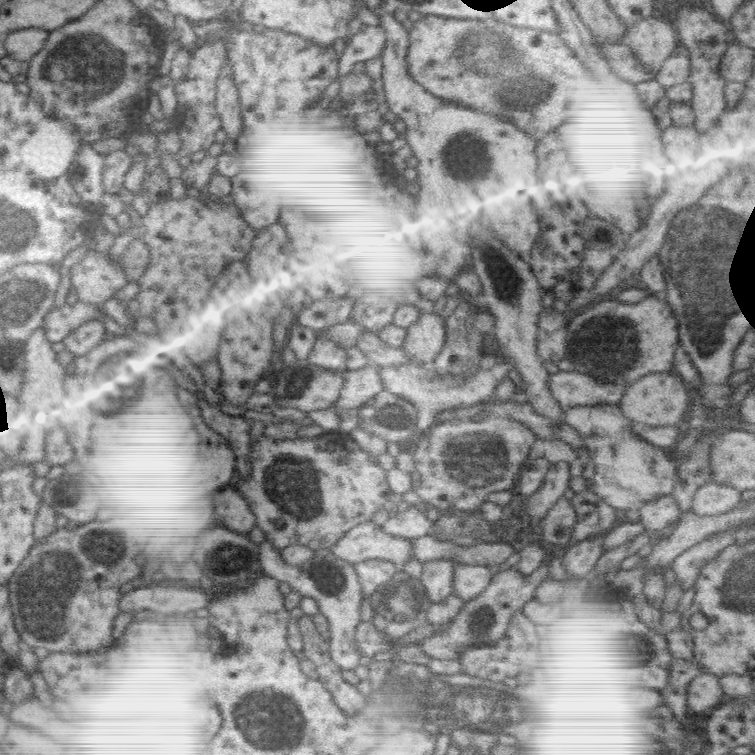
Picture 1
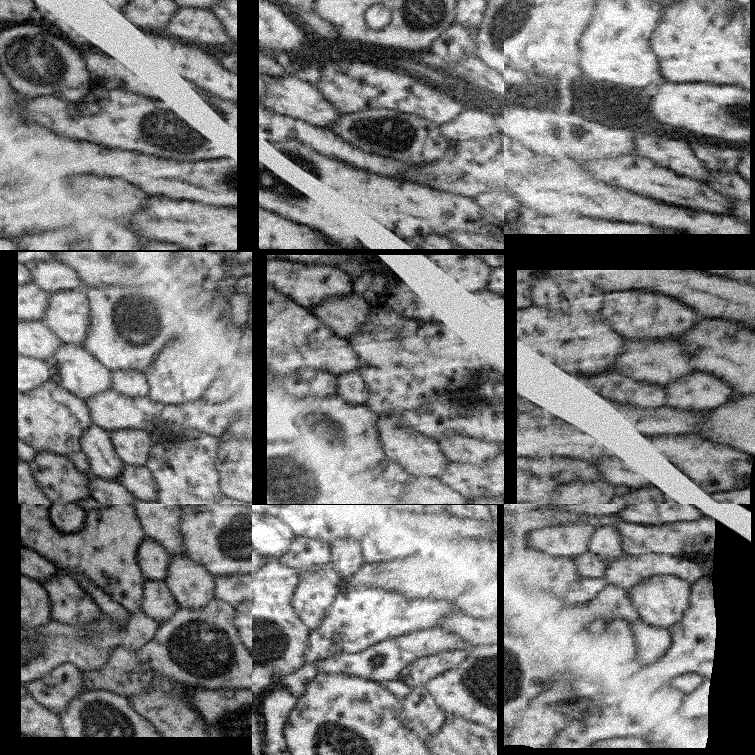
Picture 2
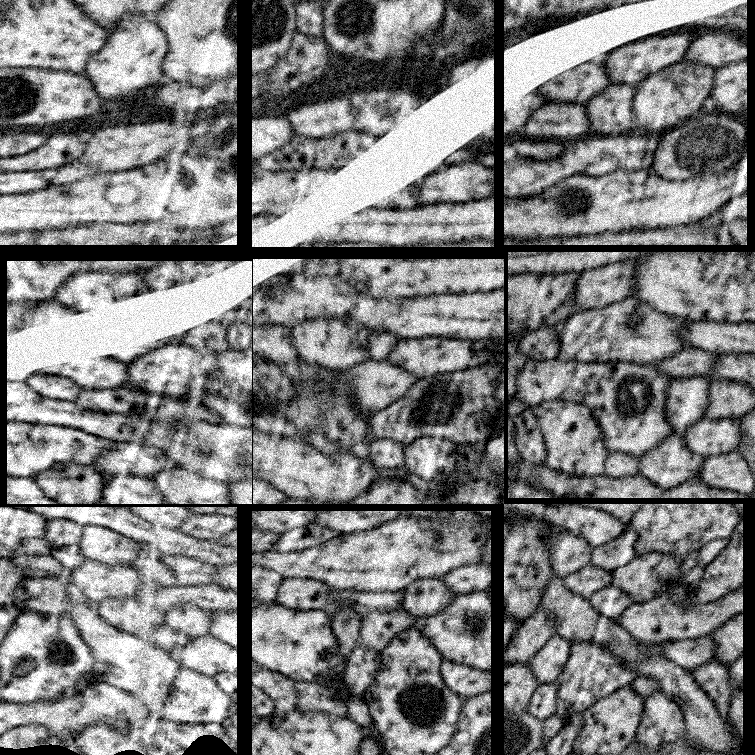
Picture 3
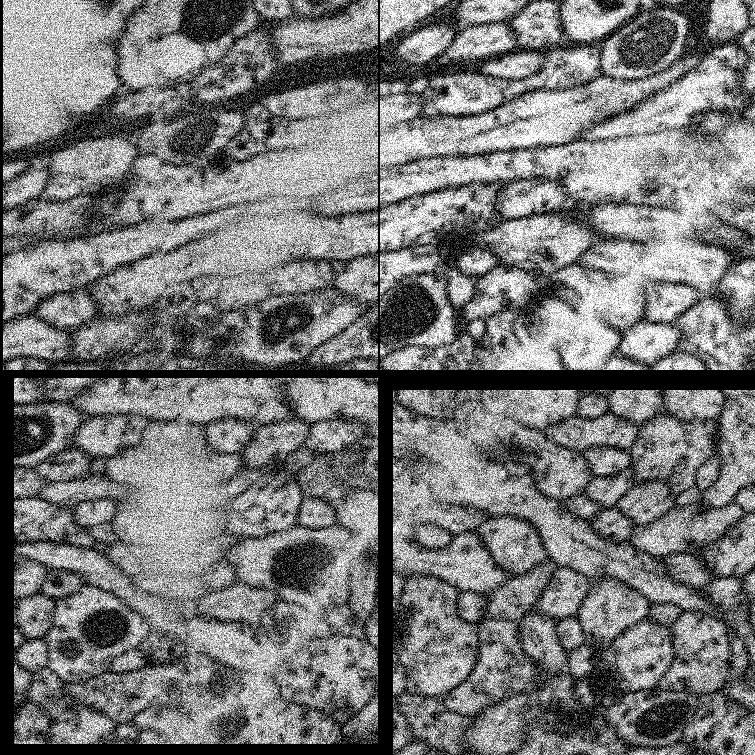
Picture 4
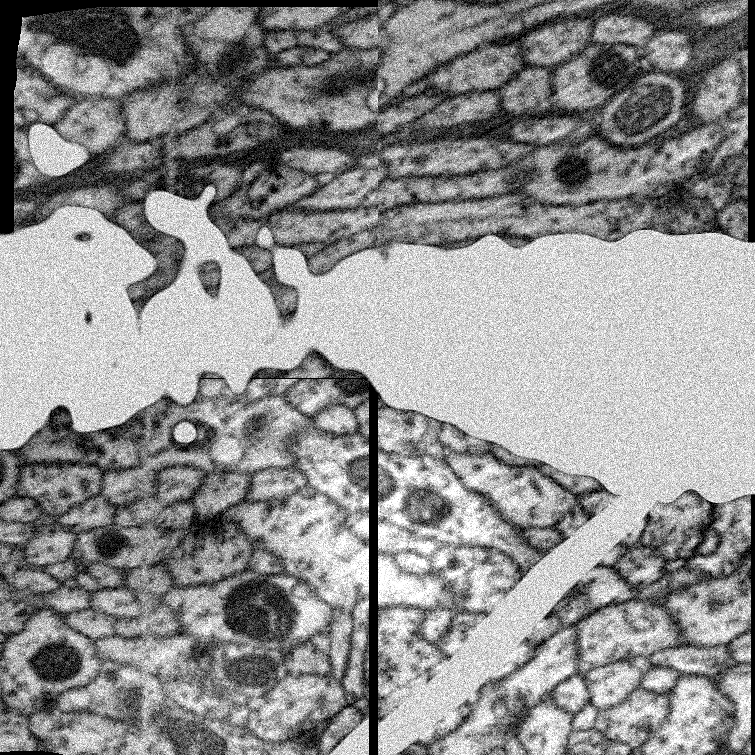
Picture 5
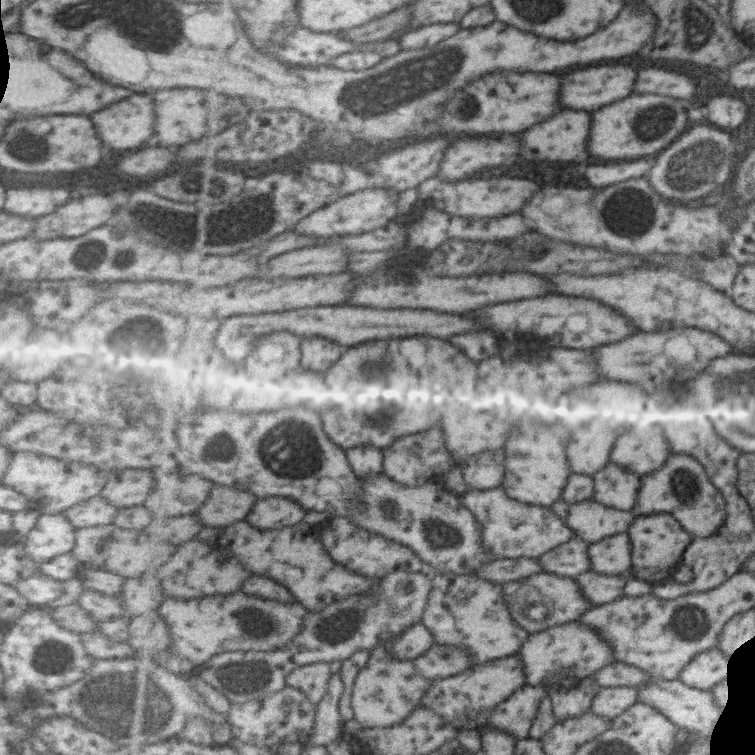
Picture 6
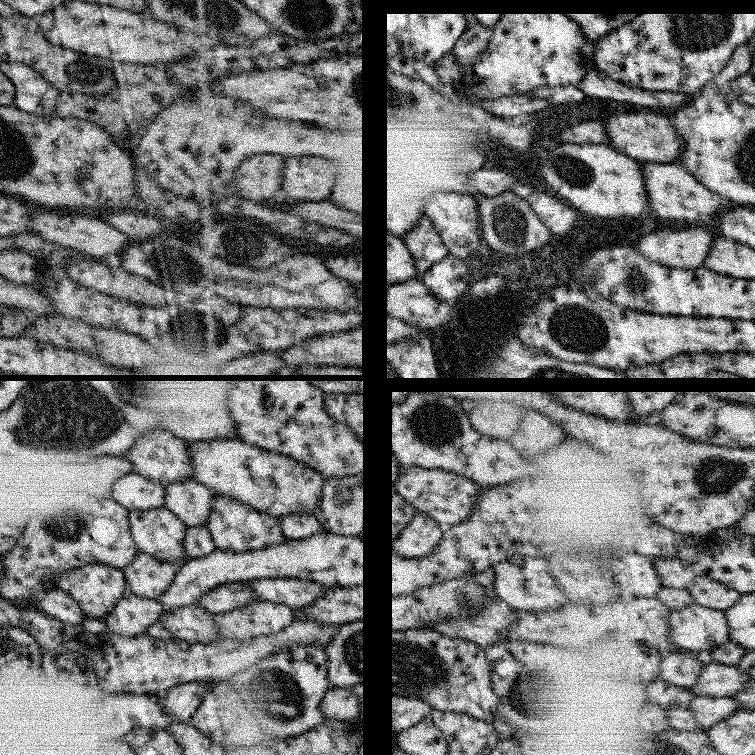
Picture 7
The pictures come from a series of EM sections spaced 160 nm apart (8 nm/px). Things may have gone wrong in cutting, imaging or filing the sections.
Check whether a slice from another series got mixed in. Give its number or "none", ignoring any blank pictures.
1

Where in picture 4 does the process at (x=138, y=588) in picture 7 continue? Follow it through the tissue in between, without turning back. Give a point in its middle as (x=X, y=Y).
(x=609, y=430)

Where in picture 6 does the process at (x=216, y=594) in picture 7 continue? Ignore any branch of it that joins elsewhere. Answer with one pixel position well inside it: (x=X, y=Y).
(x=567, y=561)

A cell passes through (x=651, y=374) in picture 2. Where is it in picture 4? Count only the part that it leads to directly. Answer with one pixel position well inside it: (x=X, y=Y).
(x=25, y=336)

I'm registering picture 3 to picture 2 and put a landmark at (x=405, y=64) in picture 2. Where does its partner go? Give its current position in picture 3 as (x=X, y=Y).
(x=357, y=75)

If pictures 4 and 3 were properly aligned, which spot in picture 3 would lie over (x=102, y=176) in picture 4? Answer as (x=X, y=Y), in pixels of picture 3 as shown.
(x=116, y=163)

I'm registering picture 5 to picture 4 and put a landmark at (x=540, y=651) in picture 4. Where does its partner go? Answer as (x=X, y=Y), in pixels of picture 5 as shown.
(x=545, y=705)

